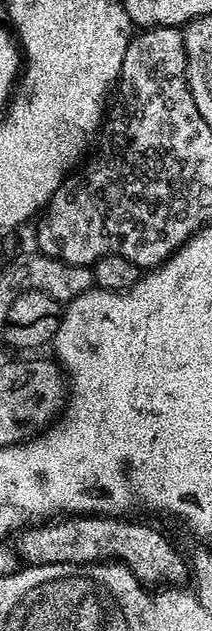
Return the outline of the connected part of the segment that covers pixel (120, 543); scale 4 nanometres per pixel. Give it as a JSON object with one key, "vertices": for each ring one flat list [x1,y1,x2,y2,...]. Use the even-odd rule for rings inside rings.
{"vertices":[[66,515,61,519,28,525,16,537,18,556,26,565,86,565,90,561,107,562,113,559,125,563,136,575,136,579,147,587,158,587,163,583,170,587,181,586,185,582,182,580,188,577,187,558,183,554,181,557,170,546,169,539,162,537,160,530,142,521,130,520,134,519,105,515]]}

